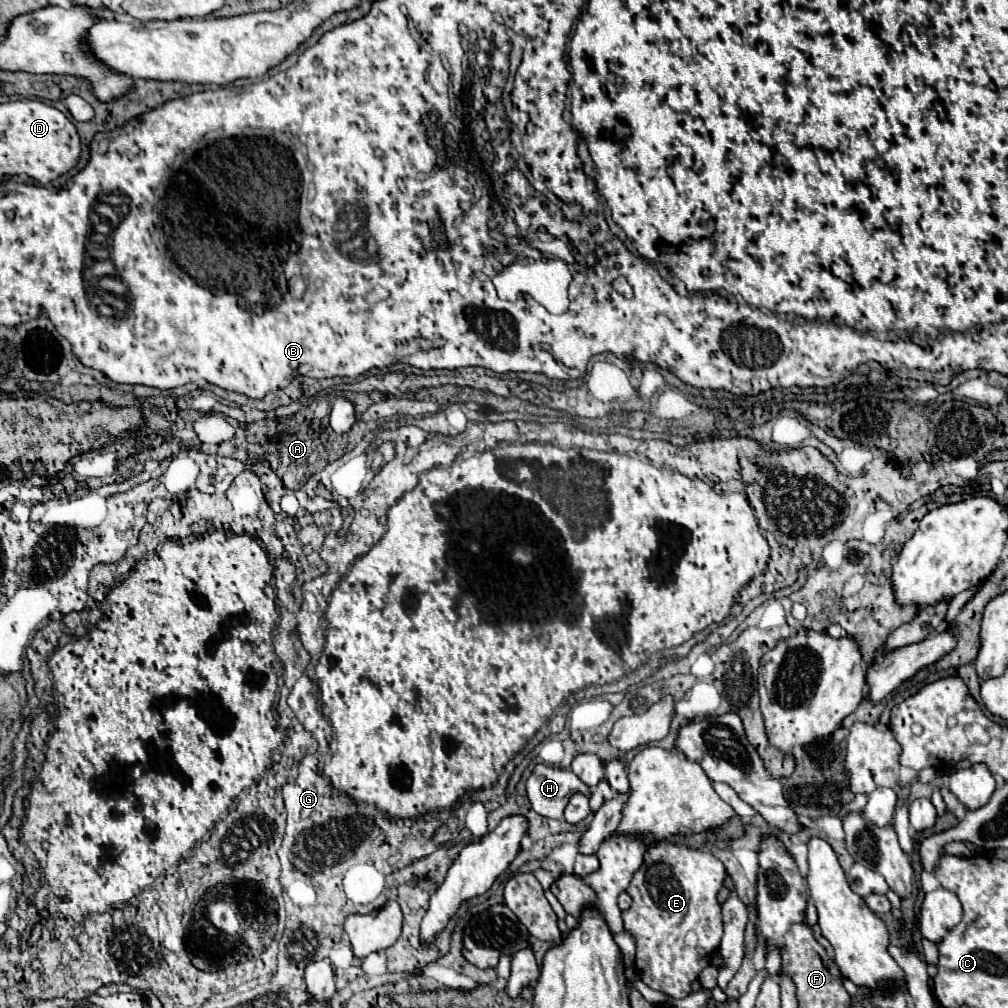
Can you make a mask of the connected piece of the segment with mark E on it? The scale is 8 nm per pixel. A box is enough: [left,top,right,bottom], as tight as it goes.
[622,842,724,998]

